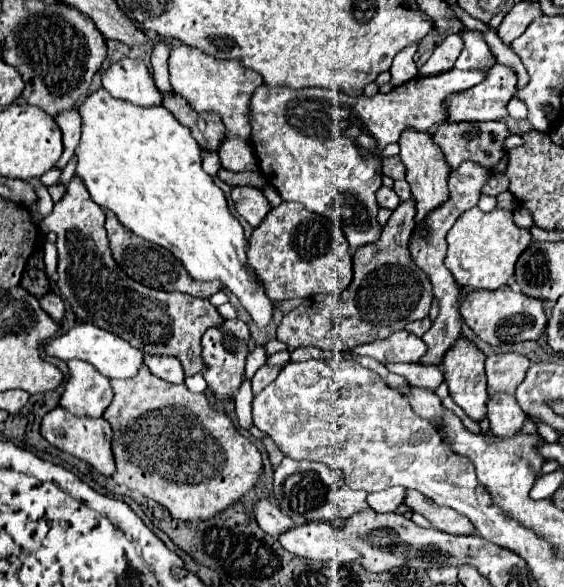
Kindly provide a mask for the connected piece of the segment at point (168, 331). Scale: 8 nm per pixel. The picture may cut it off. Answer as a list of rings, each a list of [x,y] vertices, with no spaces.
[[[78,176],[70,180],[64,198],[54,204],[52,214],[42,220],[42,230],[58,234],[58,286],[80,320],[114,332],[146,354],[176,356],[186,376],[204,370],[200,338],[210,326],[220,324],[222,316],[204,298],[154,290],[126,276],[112,258],[104,230],[104,212],[90,200]]]

